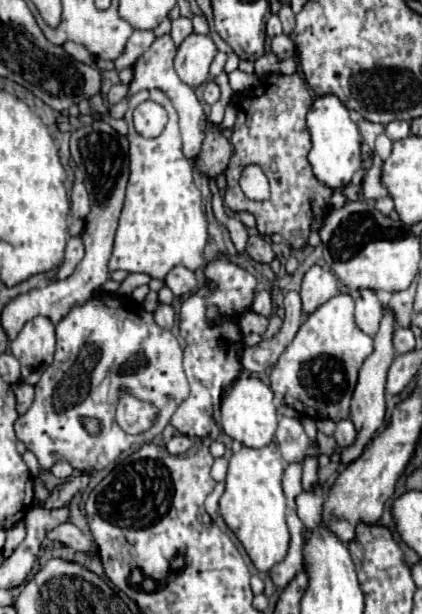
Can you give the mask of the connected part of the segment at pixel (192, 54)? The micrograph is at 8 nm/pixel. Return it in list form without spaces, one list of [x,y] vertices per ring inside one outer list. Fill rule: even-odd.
[[[192,33],[178,47],[178,53],[174,59],[174,69],[184,83],[188,83],[190,87],[196,87],[196,85],[208,81],[208,67],[210,67],[212,59],[216,57],[216,53],[218,53],[218,49],[208,35]]]

